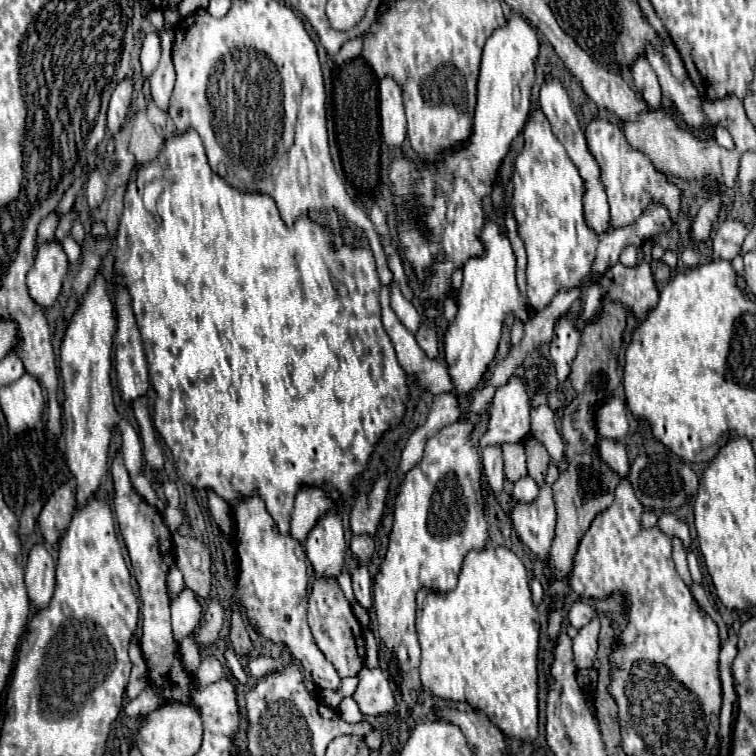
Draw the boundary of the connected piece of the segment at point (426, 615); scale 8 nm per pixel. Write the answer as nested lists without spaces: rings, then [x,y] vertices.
[[[505,548],[471,550],[461,566],[459,584],[449,592],[421,588],[416,594],[416,632],[421,644],[419,676],[423,688],[433,696],[469,702],[483,710],[489,720],[509,738],[537,738],[537,650],[539,650],[539,613],[533,608],[529,578],[519,556]]]

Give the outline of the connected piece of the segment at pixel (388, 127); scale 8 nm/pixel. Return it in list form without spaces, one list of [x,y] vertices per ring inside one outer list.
[[[385,76],[377,82],[379,82],[379,136],[390,148],[401,147],[407,132],[401,86],[391,76]]]

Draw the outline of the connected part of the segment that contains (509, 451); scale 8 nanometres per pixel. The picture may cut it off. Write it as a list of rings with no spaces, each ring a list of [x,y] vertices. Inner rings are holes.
[[[503,444],[501,448],[503,448],[503,460],[505,460],[505,476],[511,482],[527,476],[525,448],[523,446],[511,446],[511,444]]]

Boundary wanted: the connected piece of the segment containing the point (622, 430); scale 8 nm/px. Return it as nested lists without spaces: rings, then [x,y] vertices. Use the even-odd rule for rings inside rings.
[[[611,398],[601,408],[599,414],[595,414],[595,424],[599,426],[599,434],[607,440],[621,442],[627,436],[629,422],[627,422],[627,410],[623,400]]]

